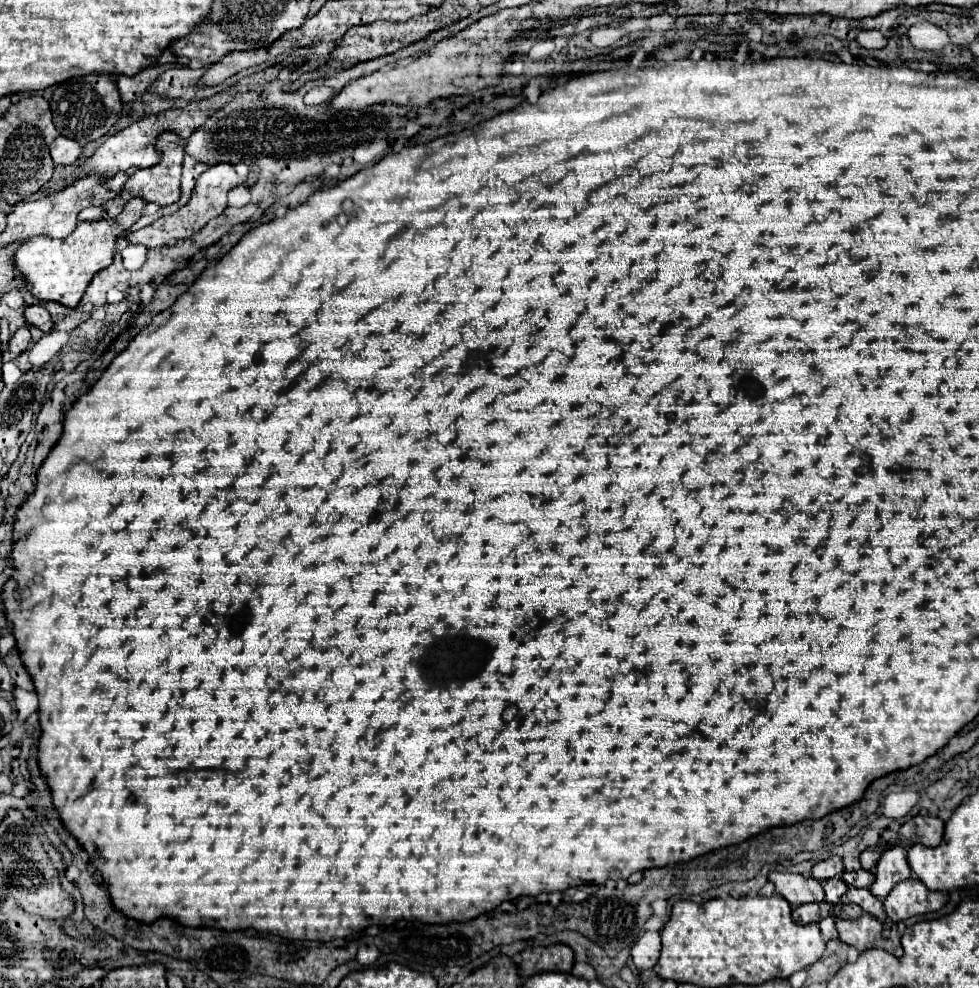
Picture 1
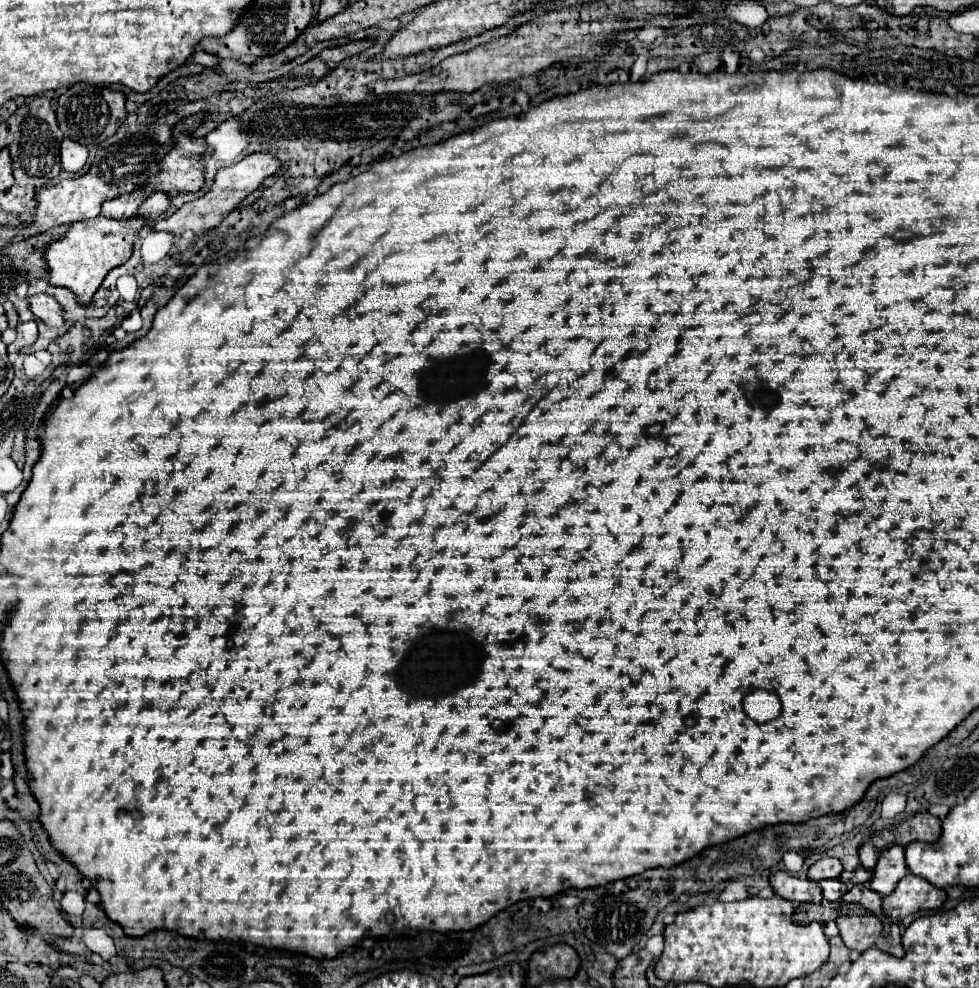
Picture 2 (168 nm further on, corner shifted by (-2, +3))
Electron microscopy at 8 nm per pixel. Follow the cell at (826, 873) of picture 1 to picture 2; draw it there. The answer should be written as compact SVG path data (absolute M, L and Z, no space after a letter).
M828 857L828 859L820 859L816 861L810 869L808 869L808 879L812 881L822 881L822 879L836 879L840 877L840 873L844 871L840 859L836 857Z

